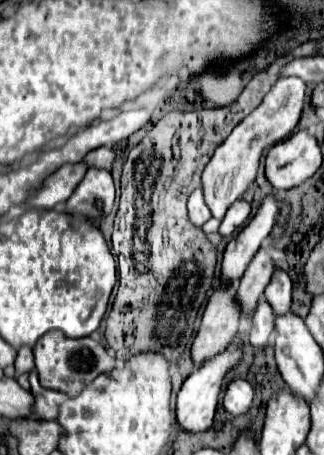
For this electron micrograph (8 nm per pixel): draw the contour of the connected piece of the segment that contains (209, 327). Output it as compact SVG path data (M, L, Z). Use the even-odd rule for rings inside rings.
M225 282L209 298L209 304L201 320L201 328L191 346L195 366L215 356L215 352L223 352L223 348L227 348L227 344L231 344L231 340L237 336L241 306L235 300L235 292L237 284Z

